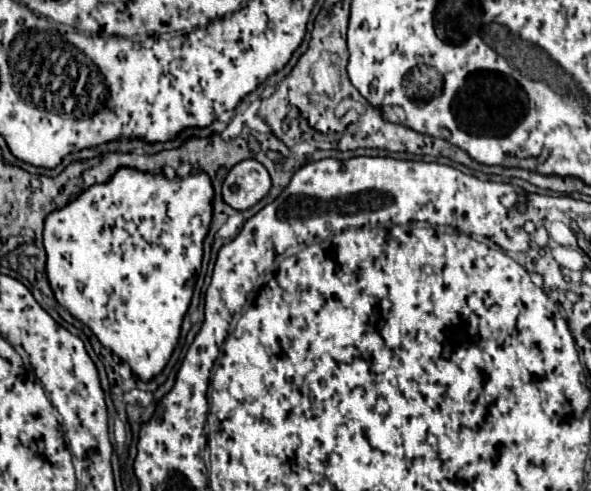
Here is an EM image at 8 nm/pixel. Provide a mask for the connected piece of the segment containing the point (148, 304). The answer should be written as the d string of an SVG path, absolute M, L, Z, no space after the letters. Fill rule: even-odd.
M121 168L115 172L115 176L107 182L107 184L95 184L89 190L85 190L77 200L73 200L71 204L67 204L61 210L55 210L47 216L45 220L45 232L43 232L43 244L45 244L45 252L47 252L47 278L49 284L55 292L57 302L69 310L69 314L77 320L81 320L85 326L91 328L91 332L99 338L99 342L105 348L111 348L123 362L127 362L133 370L133 374L137 374L141 380L151 380L153 376L157 376L165 364L171 358L171 352L179 340L179 330L181 330L181 322L183 316L189 308L191 296L193 296L193 284L195 284L195 274L201 268L201 258L203 258L203 238L209 230L209 222L211 222L211 198L213 198L213 186L211 180L205 172L195 172L189 174L185 178L175 178L175 180L167 180L165 176L155 176L155 174L145 174L145 172L137 172L137 170L129 170L129 168Z

